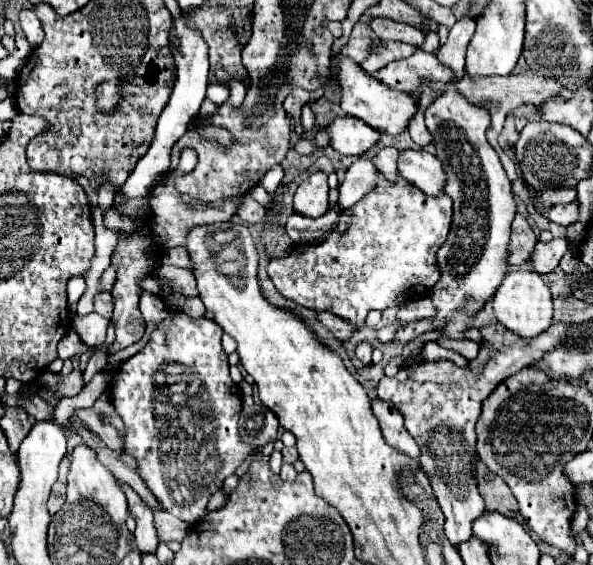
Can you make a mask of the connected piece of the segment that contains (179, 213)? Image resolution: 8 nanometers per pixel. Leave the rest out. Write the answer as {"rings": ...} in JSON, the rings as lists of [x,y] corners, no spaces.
{"rings":[[[186,148],[180,156],[180,164],[178,164],[178,170],[170,176],[164,176],[154,188],[152,188],[152,194],[150,194],[150,206],[152,206],[152,236],[154,240],[162,246],[162,248],[176,248],[176,246],[184,246],[186,244],[186,236],[192,228],[196,226],[206,226],[206,224],[214,224],[214,222],[228,222],[236,208],[238,208],[238,202],[240,198],[228,198],[228,200],[220,200],[220,202],[212,202],[212,204],[202,204],[202,202],[190,202],[190,204],[184,204],[182,202],[182,196],[180,192],[176,192],[176,188],[172,186],[172,178],[178,178],[178,176],[184,176],[188,174],[192,168],[194,168],[194,162],[196,162],[196,152]]]}

